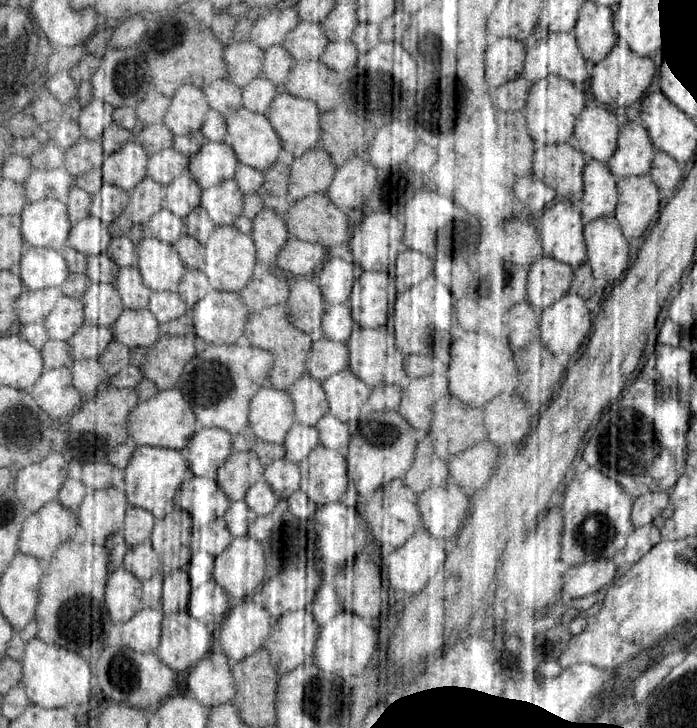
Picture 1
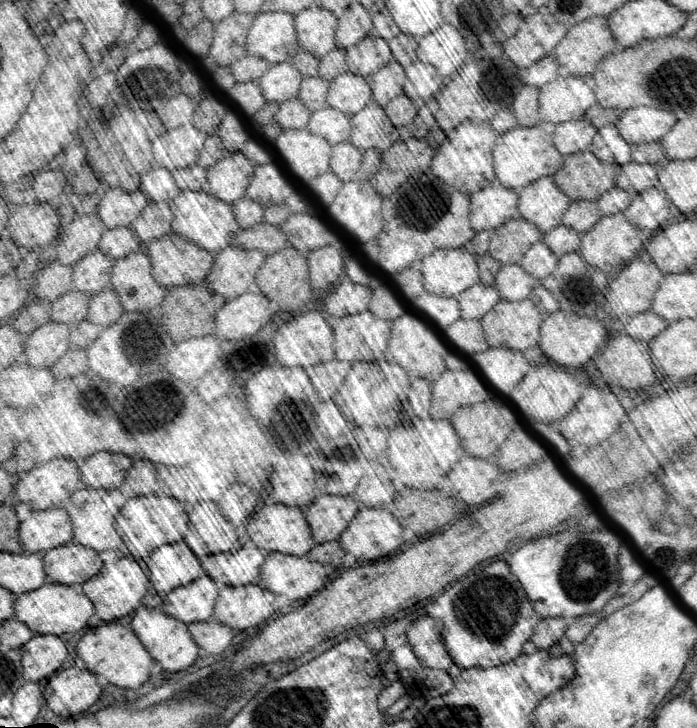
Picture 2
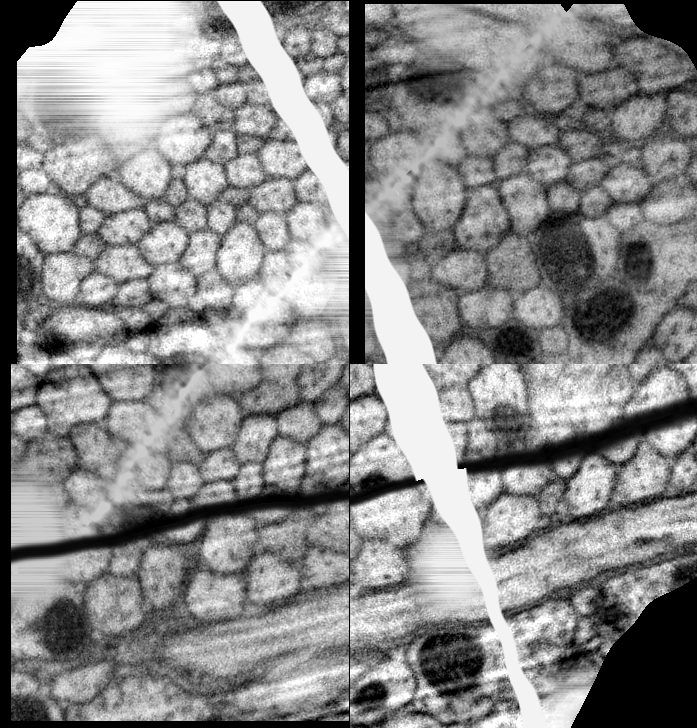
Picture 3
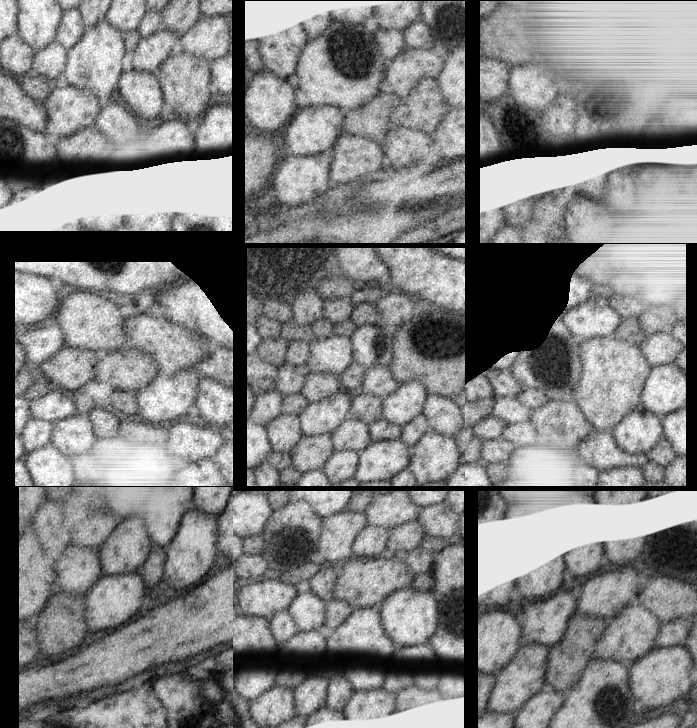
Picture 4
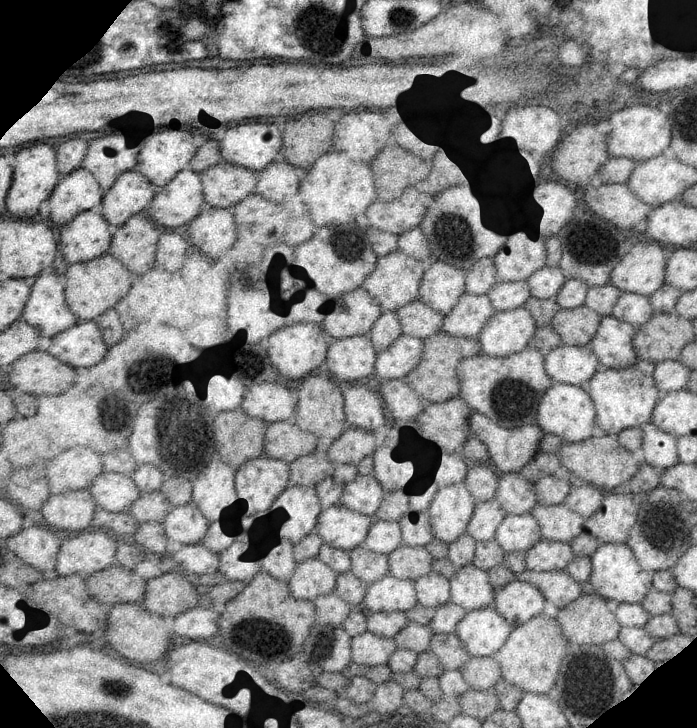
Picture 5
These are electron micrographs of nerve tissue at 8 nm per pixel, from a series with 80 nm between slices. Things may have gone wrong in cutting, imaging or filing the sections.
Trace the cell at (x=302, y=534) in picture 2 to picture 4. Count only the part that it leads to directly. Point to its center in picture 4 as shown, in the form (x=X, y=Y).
(x=170, y=501)

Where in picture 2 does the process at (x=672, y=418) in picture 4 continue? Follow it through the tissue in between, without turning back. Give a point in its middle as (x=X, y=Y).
(x=281, y=81)

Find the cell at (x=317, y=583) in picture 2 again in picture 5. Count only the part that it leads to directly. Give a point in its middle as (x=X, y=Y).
(x=164, y=152)

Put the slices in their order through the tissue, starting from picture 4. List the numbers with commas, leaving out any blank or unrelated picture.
4, 5, 3, 1, 2

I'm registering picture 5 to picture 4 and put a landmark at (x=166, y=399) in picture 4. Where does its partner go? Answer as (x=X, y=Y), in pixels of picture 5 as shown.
(x=87, y=554)

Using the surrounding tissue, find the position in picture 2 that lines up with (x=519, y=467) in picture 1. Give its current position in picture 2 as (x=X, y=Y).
(x=517, y=497)

